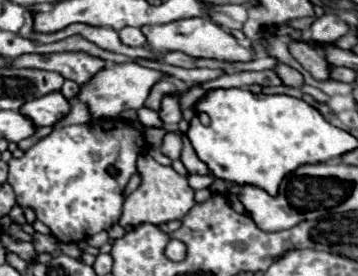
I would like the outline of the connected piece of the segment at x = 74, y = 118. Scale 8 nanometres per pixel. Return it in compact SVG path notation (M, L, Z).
M75 101L73 107L71 107L71 113L61 119L59 123L55 123L55 127L65 127L65 125L83 125L83 123L89 123L93 121L93 117L89 117L89 109L85 109L85 105L81 105L81 101Z

